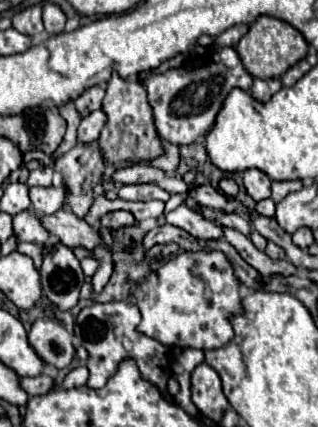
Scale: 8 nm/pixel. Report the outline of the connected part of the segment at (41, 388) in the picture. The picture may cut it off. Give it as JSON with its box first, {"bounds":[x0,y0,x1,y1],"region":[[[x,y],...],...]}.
{"bounds":[18,375,54,397],"region":[[[38,375],[38,377],[22,377],[18,379],[20,387],[32,397],[32,395],[44,395],[52,389],[54,381],[48,375]]]}

